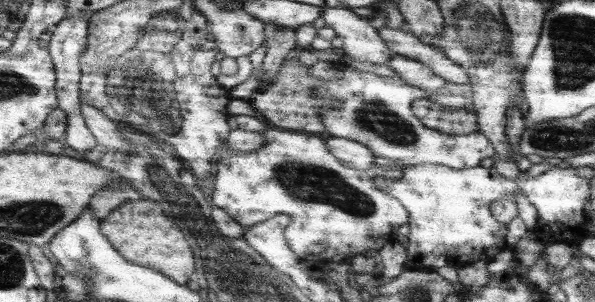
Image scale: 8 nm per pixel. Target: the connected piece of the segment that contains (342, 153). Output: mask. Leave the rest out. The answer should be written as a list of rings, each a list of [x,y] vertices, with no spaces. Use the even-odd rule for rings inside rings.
[[[336,137],[324,139],[324,141],[328,151],[346,167],[364,171],[372,166],[375,155],[372,155],[370,149],[361,143],[348,141],[348,139],[336,139]]]

